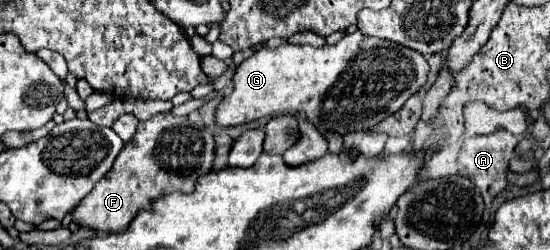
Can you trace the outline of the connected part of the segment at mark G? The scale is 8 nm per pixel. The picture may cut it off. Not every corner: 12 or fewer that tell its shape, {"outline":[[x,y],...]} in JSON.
{"outline":[[401,44],[263,48],[233,74],[219,126],[305,114],[371,130],[427,80]]}

